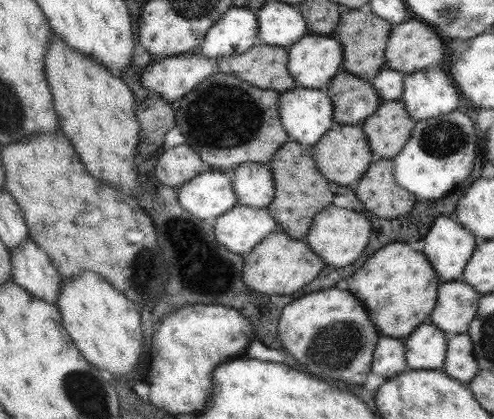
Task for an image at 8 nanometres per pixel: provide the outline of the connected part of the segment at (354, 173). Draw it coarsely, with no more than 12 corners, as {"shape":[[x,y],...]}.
{"shape":[[333,122],[311,146],[327,182],[363,176],[371,151],[359,125]]}

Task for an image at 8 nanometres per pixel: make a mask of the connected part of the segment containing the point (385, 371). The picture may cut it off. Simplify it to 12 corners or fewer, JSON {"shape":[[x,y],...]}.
{"shape":[[379,336],[371,374],[406,371],[402,339]]}

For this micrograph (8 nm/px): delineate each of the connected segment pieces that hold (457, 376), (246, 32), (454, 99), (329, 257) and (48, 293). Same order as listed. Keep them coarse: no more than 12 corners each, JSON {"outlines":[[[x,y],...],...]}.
{"outlines":[[[470,336],[447,337],[441,371],[467,384],[478,370]],[[231,6],[205,33],[216,62],[260,40],[254,13]],[[443,70],[403,74],[399,100],[416,122],[456,110]],[[337,206],[312,216],[304,241],[347,266],[367,244],[367,218]],[[27,238],[9,252],[14,284],[54,305],[62,278]]]}

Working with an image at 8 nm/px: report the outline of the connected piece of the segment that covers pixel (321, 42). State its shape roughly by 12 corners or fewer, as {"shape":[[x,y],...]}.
{"shape":[[305,34],[287,51],[288,73],[325,90],[342,63],[331,36]]}

